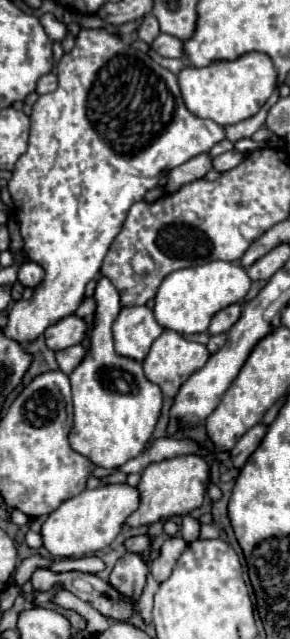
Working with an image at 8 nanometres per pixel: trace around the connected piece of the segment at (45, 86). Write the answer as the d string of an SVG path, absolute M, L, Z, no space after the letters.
M47 73L37 81L35 91L37 91L37 95L45 95L45 93L51 93L53 89L57 89L57 77L53 73Z

